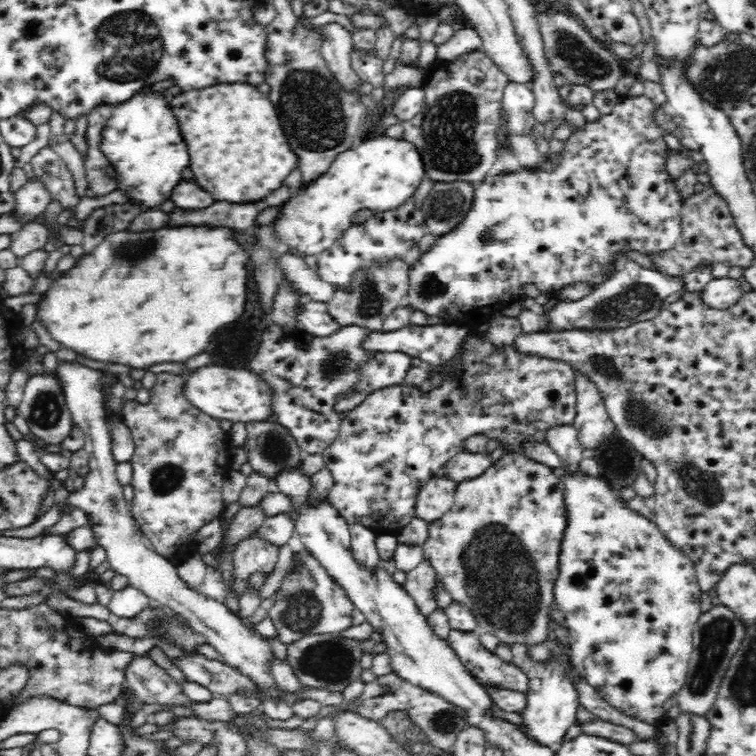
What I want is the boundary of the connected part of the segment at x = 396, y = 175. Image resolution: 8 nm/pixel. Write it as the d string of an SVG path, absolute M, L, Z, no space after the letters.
M382 133L364 137L350 150L343 150L336 154L334 162L324 174L314 178L310 184L304 184L302 188L294 190L294 196L284 200L278 206L278 212L269 222L275 242L286 247L286 251L294 252L294 255L307 257L310 260L322 255L329 250L334 242L342 236L344 231L353 223L354 213L361 208L372 208L373 211L383 211L398 206L405 198L413 194L424 172L418 152L405 140L396 140Z

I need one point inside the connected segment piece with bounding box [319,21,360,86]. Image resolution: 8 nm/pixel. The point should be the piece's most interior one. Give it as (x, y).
(336, 40)

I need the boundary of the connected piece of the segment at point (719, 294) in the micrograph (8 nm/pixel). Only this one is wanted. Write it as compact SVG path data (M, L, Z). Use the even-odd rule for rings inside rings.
M716 278L704 289L705 302L722 310L735 306L747 294L746 282L740 278Z

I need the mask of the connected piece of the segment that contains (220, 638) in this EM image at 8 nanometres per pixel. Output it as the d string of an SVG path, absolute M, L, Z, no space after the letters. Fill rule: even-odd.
M58 363L57 375L62 379L62 388L70 409L72 420L78 423L85 434L83 447L88 451L88 466L80 492L71 492L70 503L87 514L88 526L92 531L95 546L103 549L105 560L116 573L123 574L130 585L140 589L152 602L180 616L185 624L203 634L205 643L210 644L222 658L222 662L245 676L260 699L265 715L274 720L290 720L297 715L294 705L282 697L278 681L274 677L276 654L265 636L246 627L240 617L232 614L228 607L192 588L178 578L175 563L160 556L150 547L146 537L140 533L129 509L130 503L122 495L111 453L111 436L107 425L101 386L104 374L80 363Z

